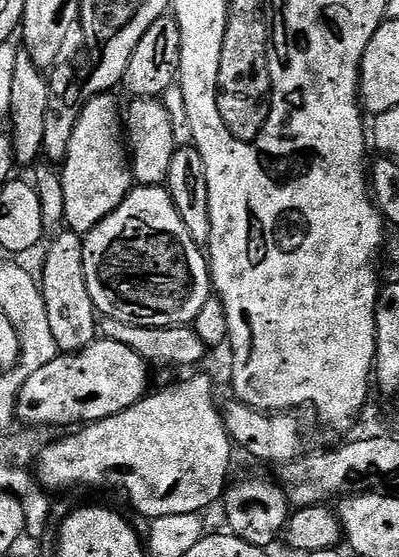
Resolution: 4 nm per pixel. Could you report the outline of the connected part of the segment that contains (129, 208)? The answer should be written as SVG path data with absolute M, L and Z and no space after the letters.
M138 185L131 189L129 195L110 212L94 229L85 234L82 242L82 254L84 255L84 275L88 283L88 295L92 295L94 308L103 318L119 321L120 323L132 323L136 327L172 327L173 325L190 325L200 315L200 307L212 295L212 282L210 279L210 266L205 252L188 235L188 227L184 227L184 219L180 219L180 211L176 211L176 203L172 199L169 188L160 185Z

